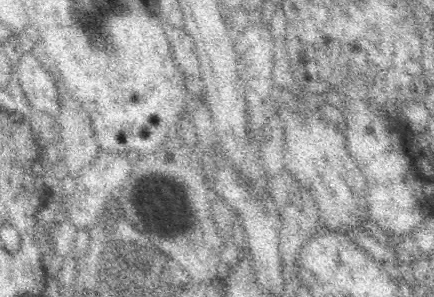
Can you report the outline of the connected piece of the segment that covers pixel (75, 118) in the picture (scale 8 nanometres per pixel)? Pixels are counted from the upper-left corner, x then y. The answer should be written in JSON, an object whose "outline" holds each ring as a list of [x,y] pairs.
{"outline":[[[69,102],[61,108],[57,124],[59,134],[67,144],[65,160],[69,166],[69,174],[76,178],[81,167],[88,165],[97,156],[97,147],[91,134],[91,122],[79,104]]]}

